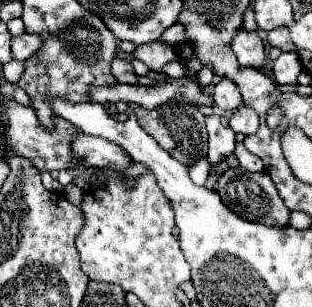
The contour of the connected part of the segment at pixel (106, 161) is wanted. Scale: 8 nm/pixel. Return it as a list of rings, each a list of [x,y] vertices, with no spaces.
[[[73,134],[71,138],[71,152],[75,158],[75,166],[61,170],[59,172],[59,182],[63,186],[71,184],[77,176],[81,176],[87,168],[103,168],[109,166],[113,170],[125,170],[131,164],[131,158],[121,146],[105,140],[105,138],[95,138],[87,134]]]

